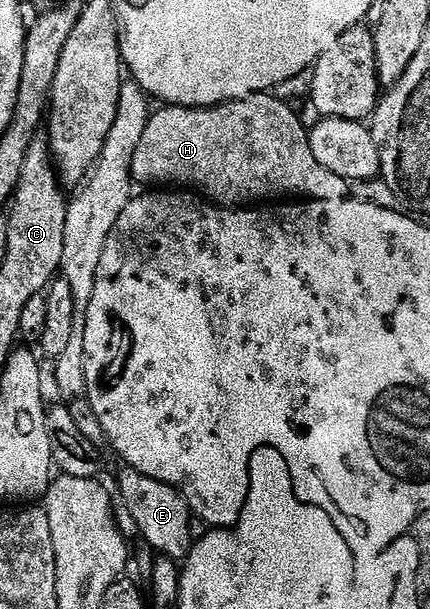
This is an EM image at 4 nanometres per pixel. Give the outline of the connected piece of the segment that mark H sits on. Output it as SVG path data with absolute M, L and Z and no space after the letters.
M266 92L234 101L229 122L225 122L224 105L208 108L162 105L158 114L157 111L150 113L143 140L139 140L139 148L135 148L132 177L138 183L166 182L169 185L166 187L169 188L192 188L222 208L245 208L250 204L269 204L274 200L326 202L348 199L350 183L335 176L335 172L327 172L327 168L323 168L323 164L315 160L307 126L301 123L300 116L287 103L280 102L273 96Z

